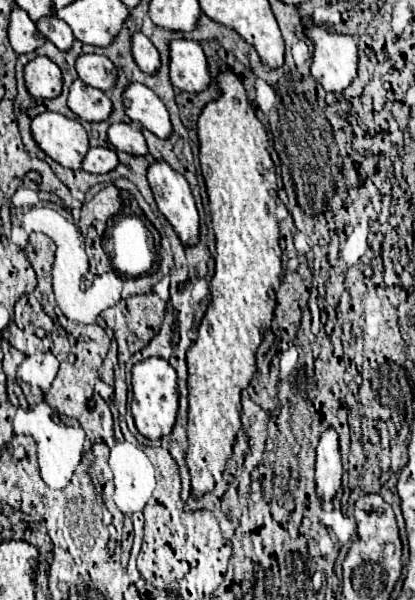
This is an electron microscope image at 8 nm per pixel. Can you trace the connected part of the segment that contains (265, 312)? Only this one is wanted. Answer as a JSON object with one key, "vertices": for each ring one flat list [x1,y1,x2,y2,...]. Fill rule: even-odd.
{"vertices":[[220,72,218,84,222,96,204,106,198,118,198,138,200,138,200,166,206,182,206,192,210,198,210,218,216,234,216,272,210,284,212,302,200,322,198,338,186,352,188,360,188,450,186,464,192,478,192,496,202,496,210,492,216,484,218,472,224,470,236,434,242,426,242,406,240,392,246,388,256,372,256,350,264,338,264,332,270,328,272,312,276,306,276,290,282,276,282,250,280,250,280,226,274,216,274,206,278,200,276,194,276,168,268,152,268,134,264,124,256,118,242,82,234,72]]}

